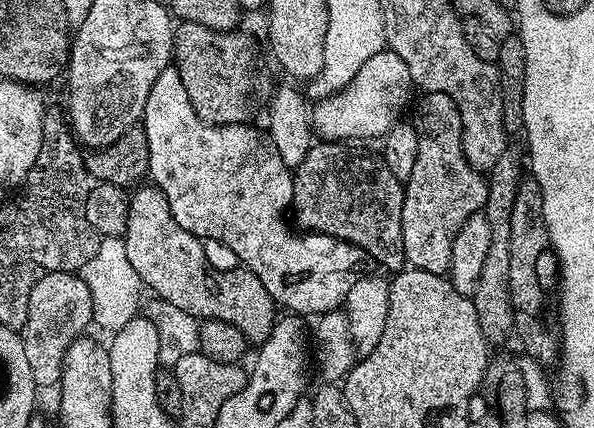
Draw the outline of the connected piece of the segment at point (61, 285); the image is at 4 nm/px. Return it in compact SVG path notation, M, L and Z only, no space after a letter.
M54 272L45 274L29 294L27 320L23 323L21 335L25 346L25 358L33 370L33 378L40 389L54 389L63 376L65 354L74 340L92 327L93 300L89 286L79 274Z

